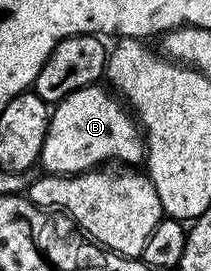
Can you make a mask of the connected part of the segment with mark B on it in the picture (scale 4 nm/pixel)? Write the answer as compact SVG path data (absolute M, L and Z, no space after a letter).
M96 83L86 85L73 95L61 99L50 110L47 118L47 134L45 143L39 152L38 164L44 165L46 172L51 175L74 175L86 173L89 169L98 169L108 163L122 163L127 167L135 167L145 157L145 137L137 124L136 118L129 112L128 106L110 88Z

